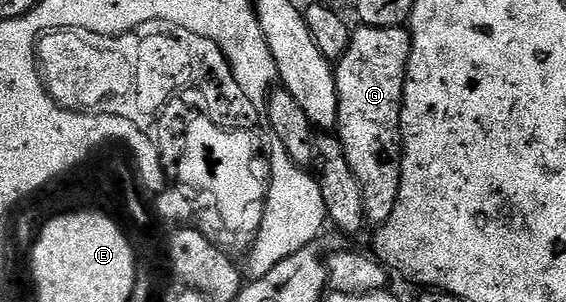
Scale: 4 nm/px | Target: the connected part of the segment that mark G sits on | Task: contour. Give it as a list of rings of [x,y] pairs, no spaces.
[[[403,27],[355,28],[348,51],[334,70],[338,92],[336,135],[348,155],[348,167],[360,183],[366,219],[381,223],[392,215],[402,178],[402,96],[410,58],[410,30]]]

